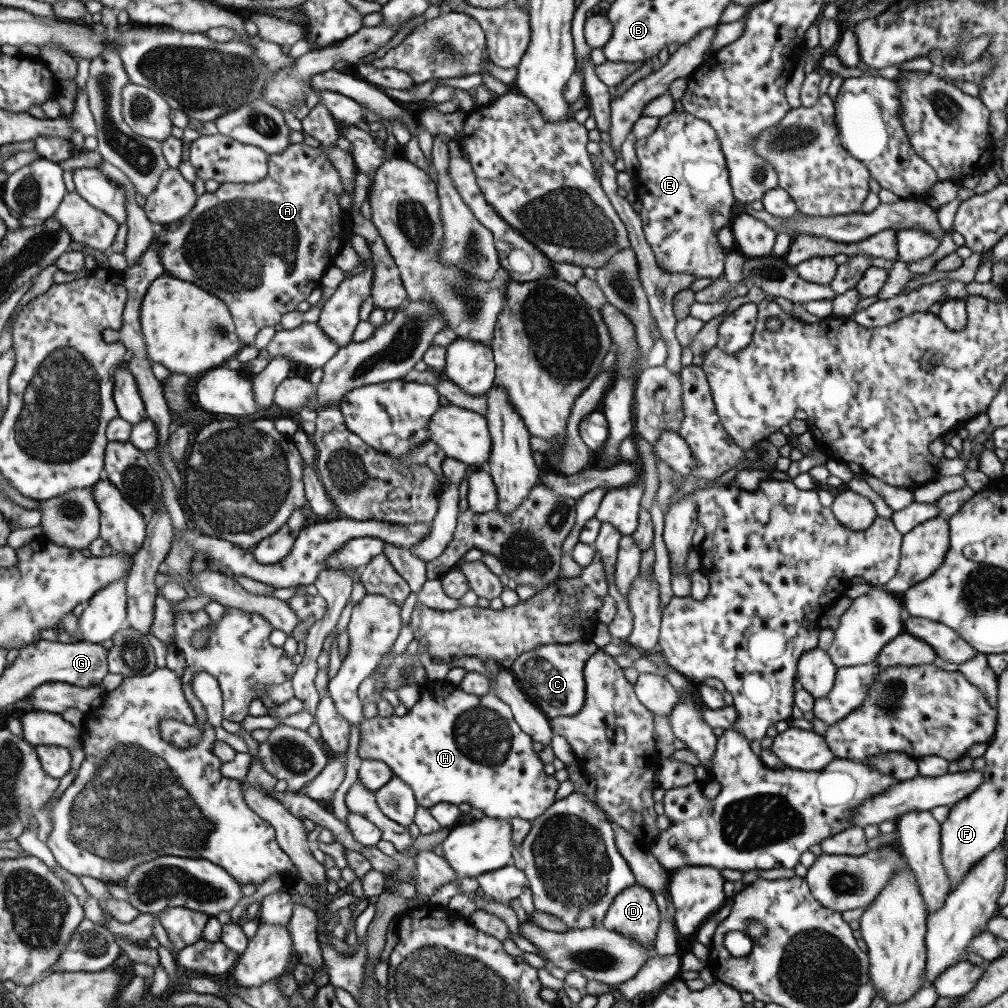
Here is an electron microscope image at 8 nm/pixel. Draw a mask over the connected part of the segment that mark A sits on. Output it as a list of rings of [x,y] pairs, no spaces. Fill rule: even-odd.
[[[290,144],[290,146],[279,154],[268,155],[267,174],[263,180],[257,182],[225,182],[220,184],[213,192],[204,191],[196,199],[193,209],[184,218],[171,223],[163,223],[157,226],[155,233],[155,244],[157,244],[157,256],[161,260],[161,266],[165,273],[171,278],[179,278],[185,282],[193,282],[201,290],[206,290],[209,294],[215,295],[221,302],[225,303],[227,310],[234,324],[238,340],[244,345],[253,344],[255,335],[264,326],[274,326],[279,323],[282,314],[296,310],[297,304],[303,302],[307,295],[319,285],[319,278],[324,269],[332,265],[332,261],[337,256],[339,249],[345,243],[345,239],[350,237],[351,222],[347,211],[341,210],[337,204],[338,196],[343,191],[341,178],[336,168],[329,162],[326,154],[319,147],[311,148],[307,144]]]

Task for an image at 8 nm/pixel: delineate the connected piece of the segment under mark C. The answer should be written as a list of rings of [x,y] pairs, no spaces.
[[[585,640],[560,645],[545,644],[519,654],[507,670],[515,678],[523,695],[547,718],[571,716],[583,707],[583,667],[597,649],[594,643]]]

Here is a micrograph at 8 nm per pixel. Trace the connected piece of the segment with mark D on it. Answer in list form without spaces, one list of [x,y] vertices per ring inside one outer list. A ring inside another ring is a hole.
[[[633,884],[615,894],[603,916],[602,926],[635,939],[653,954],[659,910],[651,892],[641,885]]]

